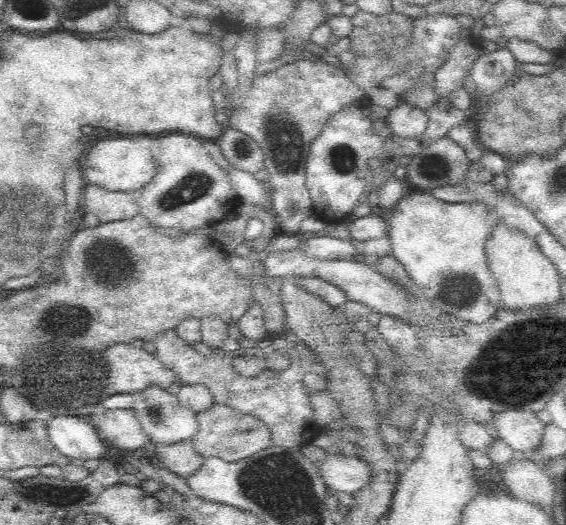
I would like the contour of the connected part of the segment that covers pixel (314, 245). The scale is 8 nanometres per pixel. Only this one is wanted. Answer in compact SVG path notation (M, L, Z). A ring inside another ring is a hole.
M328 236L300 237L300 249L318 258L354 258L358 254L355 242L351 239L342 239Z

